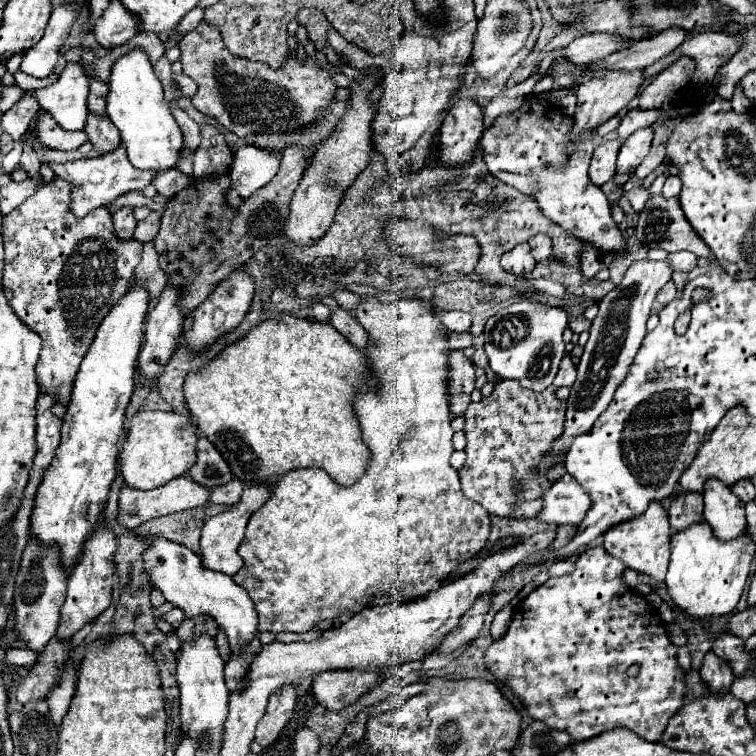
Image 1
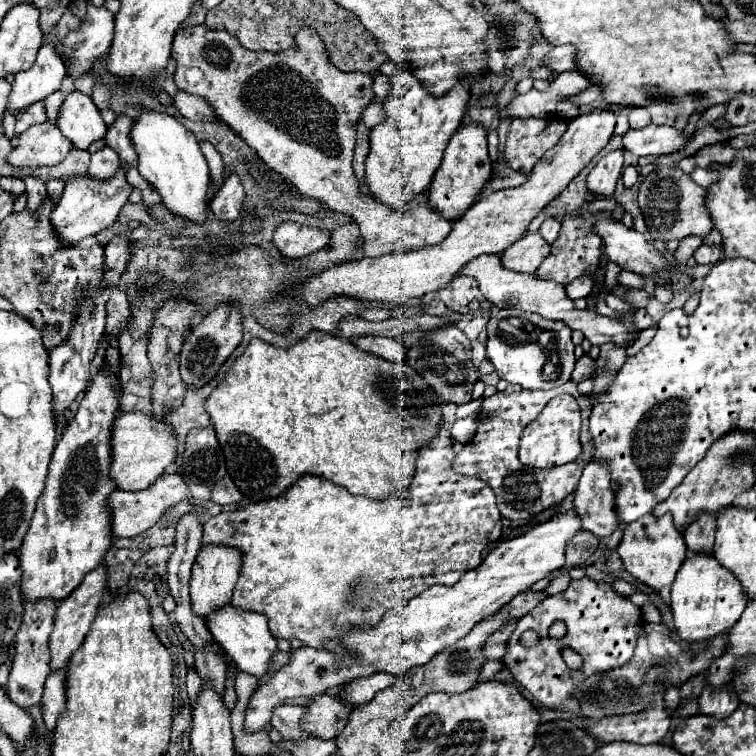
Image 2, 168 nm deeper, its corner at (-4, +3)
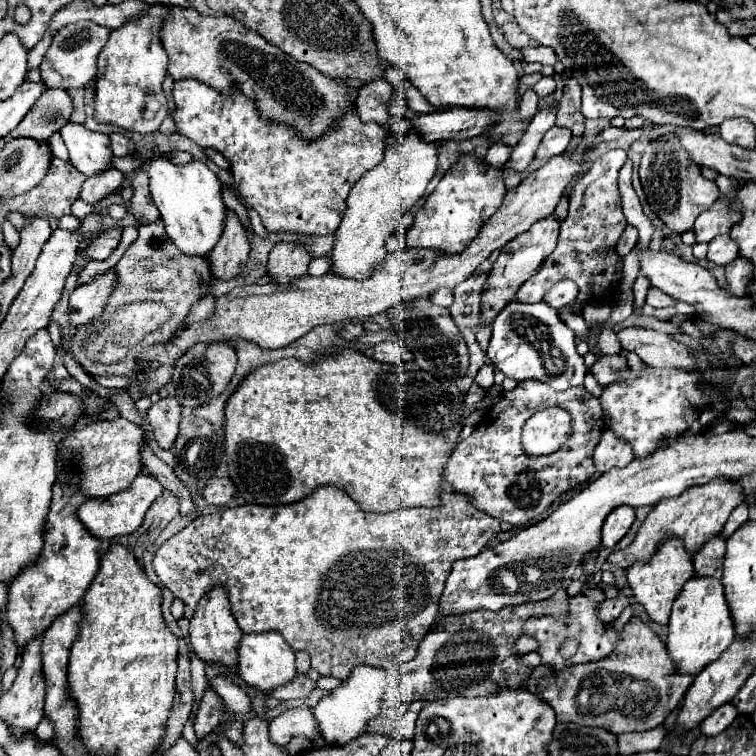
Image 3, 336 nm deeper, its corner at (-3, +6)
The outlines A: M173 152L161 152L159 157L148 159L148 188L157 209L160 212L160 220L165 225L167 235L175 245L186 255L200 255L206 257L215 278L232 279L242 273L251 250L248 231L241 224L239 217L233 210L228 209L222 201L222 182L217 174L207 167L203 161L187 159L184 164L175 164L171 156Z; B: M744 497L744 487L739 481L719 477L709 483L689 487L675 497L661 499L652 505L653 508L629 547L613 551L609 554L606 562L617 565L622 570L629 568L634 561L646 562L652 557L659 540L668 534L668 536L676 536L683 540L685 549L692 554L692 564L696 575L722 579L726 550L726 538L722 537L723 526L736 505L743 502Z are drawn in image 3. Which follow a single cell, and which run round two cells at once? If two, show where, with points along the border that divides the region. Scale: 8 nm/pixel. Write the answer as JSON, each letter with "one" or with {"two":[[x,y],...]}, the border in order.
{"A":{"two":[[227,207],[223,217],[222,230],[207,256]]},"B":{"two":[[721,532],[713,533],[693,554]]}}

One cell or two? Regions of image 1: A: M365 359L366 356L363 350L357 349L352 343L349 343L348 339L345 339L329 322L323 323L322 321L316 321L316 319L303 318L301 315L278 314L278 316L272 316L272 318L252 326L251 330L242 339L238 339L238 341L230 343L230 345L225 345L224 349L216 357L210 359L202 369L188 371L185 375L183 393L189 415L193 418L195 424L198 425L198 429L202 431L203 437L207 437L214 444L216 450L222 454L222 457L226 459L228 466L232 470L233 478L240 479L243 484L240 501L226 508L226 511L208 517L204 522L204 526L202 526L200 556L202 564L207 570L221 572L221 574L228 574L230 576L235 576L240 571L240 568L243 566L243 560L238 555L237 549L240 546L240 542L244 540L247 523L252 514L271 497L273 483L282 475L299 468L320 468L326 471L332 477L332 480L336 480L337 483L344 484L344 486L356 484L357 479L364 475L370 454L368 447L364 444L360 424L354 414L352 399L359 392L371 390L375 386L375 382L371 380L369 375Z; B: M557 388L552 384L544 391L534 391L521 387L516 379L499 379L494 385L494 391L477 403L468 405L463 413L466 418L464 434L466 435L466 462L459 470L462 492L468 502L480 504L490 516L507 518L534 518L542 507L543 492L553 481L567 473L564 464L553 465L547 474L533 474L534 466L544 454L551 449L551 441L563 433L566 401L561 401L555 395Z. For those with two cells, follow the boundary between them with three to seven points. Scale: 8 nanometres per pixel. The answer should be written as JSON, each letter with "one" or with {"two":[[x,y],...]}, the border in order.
{"A":{"two":[[272,483],[266,480],[256,480],[243,486]]},"B":"one"}

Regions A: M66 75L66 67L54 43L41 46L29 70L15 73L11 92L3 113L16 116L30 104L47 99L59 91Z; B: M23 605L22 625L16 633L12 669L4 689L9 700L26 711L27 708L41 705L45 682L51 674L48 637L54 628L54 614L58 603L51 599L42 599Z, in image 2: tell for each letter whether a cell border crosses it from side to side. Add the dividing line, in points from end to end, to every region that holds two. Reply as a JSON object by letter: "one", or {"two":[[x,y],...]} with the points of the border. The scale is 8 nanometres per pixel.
{"A":"one","B":"one"}

